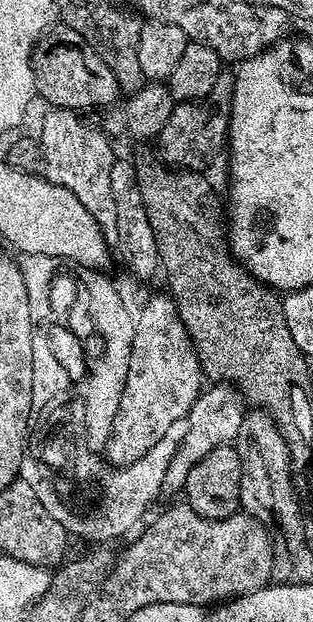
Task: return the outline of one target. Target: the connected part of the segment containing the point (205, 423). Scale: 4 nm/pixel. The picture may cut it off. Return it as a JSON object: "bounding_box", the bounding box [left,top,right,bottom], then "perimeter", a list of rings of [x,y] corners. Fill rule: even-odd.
{"bounding_box":[164,384,245,491],"perimeter":[[[215,384],[210,388],[200,393],[198,400],[192,404],[191,411],[187,413],[189,428],[185,432],[185,440],[181,440],[181,448],[177,448],[173,460],[169,462],[164,491],[182,491],[183,485],[189,480],[189,472],[193,472],[193,468],[197,468],[197,464],[201,464],[201,460],[205,460],[214,450],[232,445],[237,432],[241,432],[241,420],[245,413],[243,395],[231,384]]]}

